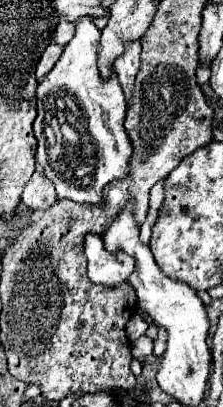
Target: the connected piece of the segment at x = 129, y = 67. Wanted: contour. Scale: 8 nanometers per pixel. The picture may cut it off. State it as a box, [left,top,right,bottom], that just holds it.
[114,40,140,100]

